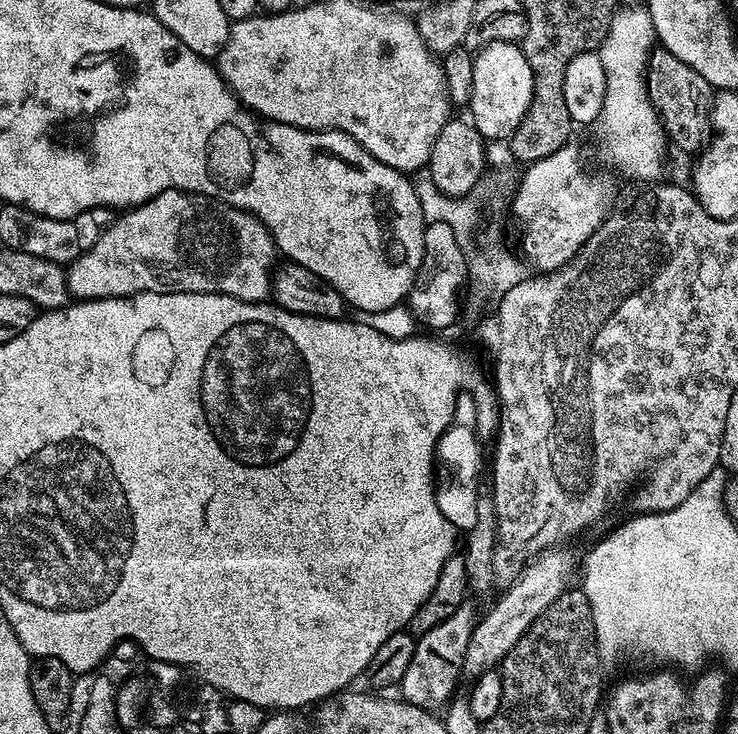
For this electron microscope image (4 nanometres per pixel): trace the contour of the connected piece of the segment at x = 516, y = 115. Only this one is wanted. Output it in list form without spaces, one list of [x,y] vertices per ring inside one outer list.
[[[490,42],[473,55],[472,61],[474,80],[466,105],[467,111],[472,111],[472,124],[478,134],[484,136],[485,141],[511,141],[514,130],[518,130],[518,122],[522,122],[534,94],[534,74],[530,74],[530,62],[526,62],[523,47],[516,42]]]

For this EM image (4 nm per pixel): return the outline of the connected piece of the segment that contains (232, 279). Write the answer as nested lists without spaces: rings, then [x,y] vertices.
[[[171,188],[117,216],[120,217],[89,248],[87,245],[67,265],[68,290],[77,301],[101,300],[107,296],[130,298],[139,292],[217,292],[253,302],[269,299],[270,269],[272,259],[278,256],[278,249],[267,226],[249,212],[232,208],[209,196]]]

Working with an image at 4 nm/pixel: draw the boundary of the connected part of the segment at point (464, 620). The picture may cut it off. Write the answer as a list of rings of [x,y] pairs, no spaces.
[[[465,602],[446,618],[446,622],[418,637],[414,658],[410,658],[410,666],[406,666],[406,674],[398,685],[402,699],[419,708],[440,710],[457,695],[456,683],[462,680],[466,646],[470,646],[470,634],[474,634],[477,619],[475,606],[472,602]]]

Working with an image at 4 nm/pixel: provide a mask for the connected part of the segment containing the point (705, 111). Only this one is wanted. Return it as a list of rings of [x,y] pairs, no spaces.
[[[655,51],[650,58],[648,96],[652,99],[664,126],[664,135],[676,148],[684,152],[703,153],[712,138],[712,98],[714,89],[698,70],[690,70],[686,62],[678,62],[674,54]]]

